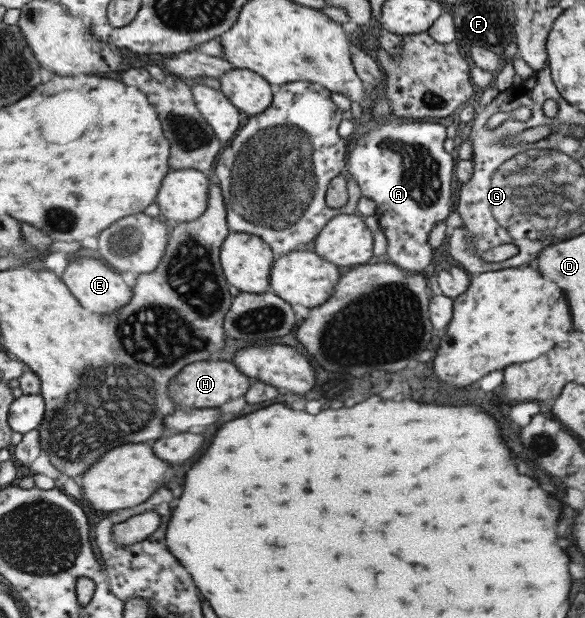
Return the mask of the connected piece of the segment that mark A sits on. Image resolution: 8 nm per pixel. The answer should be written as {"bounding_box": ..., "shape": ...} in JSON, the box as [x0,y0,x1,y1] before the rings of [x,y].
{"bounding_box":[327,116,455,271],"shape":[[[396,116],[387,122],[374,122],[365,137],[359,138],[348,153],[348,174],[335,176],[327,190],[327,206],[338,209],[350,198],[347,178],[357,180],[363,196],[377,202],[376,215],[388,239],[390,262],[407,271],[427,268],[433,258],[428,242],[437,222],[451,212],[451,176],[455,162],[441,144],[445,130],[439,124],[409,124]]]}

